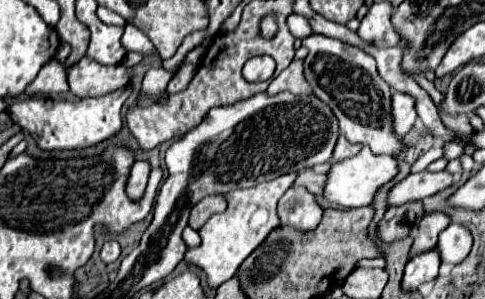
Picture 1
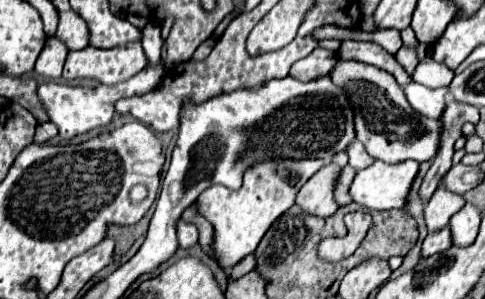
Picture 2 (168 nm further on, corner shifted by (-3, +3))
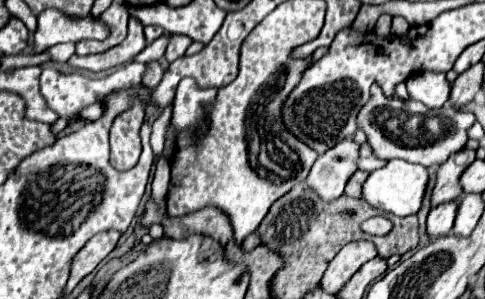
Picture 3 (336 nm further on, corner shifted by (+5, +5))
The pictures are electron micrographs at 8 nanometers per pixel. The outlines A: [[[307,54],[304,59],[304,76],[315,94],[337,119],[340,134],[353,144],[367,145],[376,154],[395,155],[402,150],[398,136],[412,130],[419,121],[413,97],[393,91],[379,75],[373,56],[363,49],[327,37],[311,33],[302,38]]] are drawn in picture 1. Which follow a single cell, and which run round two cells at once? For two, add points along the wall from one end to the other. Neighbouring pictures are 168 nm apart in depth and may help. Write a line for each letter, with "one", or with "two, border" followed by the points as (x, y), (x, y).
A: two, border (393, 91), (389, 105), (389, 116), (391, 118), (391, 131), (397, 136)

